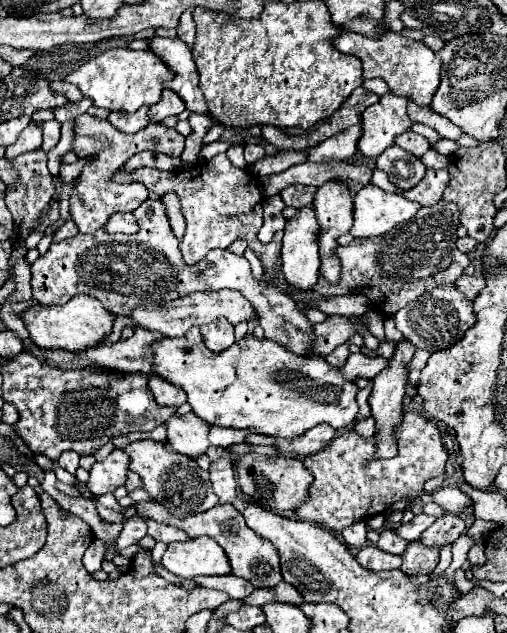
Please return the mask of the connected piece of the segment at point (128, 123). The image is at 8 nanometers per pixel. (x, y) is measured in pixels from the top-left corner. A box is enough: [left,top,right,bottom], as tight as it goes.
[108,106,150,134]

